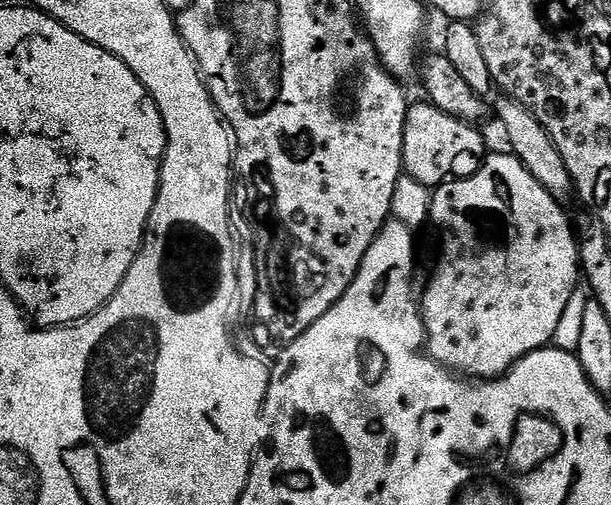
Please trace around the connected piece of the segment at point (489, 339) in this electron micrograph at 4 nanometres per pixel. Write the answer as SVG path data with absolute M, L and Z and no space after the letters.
M510 151L495 153L472 177L464 181L448 180L434 190L431 198L431 216L429 218L432 226L442 230L445 227L457 229L457 241L449 241L447 251L455 251L457 247L473 247L475 231L471 227L471 215L477 215L477 209L491 209L505 215L511 225L515 225L509 233L515 233L515 263L513 255L505 253L505 257L499 257L499 309L479 309L479 307L495 307L497 301L477 301L485 299L489 295L481 293L479 279L469 279L469 255L463 255L463 259L437 259L434 262L435 274L427 285L427 290L421 293L421 312L423 314L423 328L427 330L426 348L430 356L434 357L441 365L456 374L467 379L494 379L508 373L513 365L525 355L529 355L538 349L546 349L553 342L553 331L557 331L557 323L561 320L565 306L573 291L580 288L581 270L579 267L579 241L577 233L571 230L567 217L563 214L560 202L529 171Z

